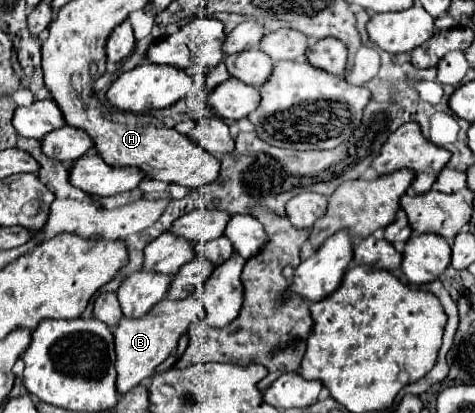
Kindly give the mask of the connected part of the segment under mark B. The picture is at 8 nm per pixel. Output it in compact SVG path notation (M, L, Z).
M188 296L176 302L170 298L164 298L142 318L122 318L114 332L118 392L126 394L134 386L150 378L156 366L162 364L172 354L172 350L178 346L178 340L182 334L188 332L188 326L202 318L204 318L204 306L196 296Z

